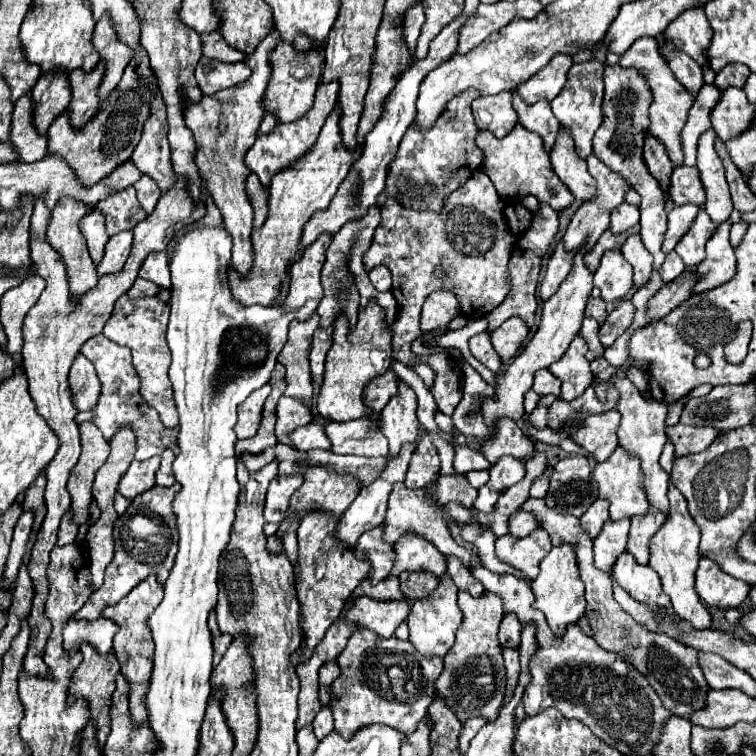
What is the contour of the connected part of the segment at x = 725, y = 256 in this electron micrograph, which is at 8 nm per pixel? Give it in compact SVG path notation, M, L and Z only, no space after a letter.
M730 221L722 223L712 235L712 239L706 243L706 259L696 267L698 283L694 287L694 293L710 291L712 287L718 287L734 277L736 257L728 241L730 225L732 225Z

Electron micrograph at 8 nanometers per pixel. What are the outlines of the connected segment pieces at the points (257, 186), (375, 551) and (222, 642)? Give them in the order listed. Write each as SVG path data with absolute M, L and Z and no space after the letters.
M250 173L246 179L246 193L248 193L248 199L254 207L254 227L260 227L266 219L266 213L268 213L268 209L266 209L268 189L262 187L260 179L254 173Z
M382 525L364 533L358 539L354 553L358 559L368 559L372 583L382 581L394 565L394 549L382 541Z
M212 611L212 615L208 617L208 627L210 627L210 633L212 633L212 643L214 643L214 663L220 661L220 657L224 655L224 651L230 647L232 639L230 635L222 635L218 631L218 625L216 625L216 613Z

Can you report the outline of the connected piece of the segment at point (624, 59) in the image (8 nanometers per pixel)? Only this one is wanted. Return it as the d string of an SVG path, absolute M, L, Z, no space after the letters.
M652 37L636 39L636 43L626 53L620 55L618 65L620 67L632 67L646 79L646 83L648 83L648 87L652 91L652 97L654 97L654 101L652 101L652 105L648 109L650 111L650 131L652 131L654 137L658 137L666 145L666 151L668 151L672 163L682 165L682 149L680 149L678 133L682 131L682 127L686 123L688 109L694 103L694 95L690 91L684 91L684 87L680 87L680 81L672 75L670 67L666 65L666 61L662 59L662 55L658 51L656 39L652 39Z

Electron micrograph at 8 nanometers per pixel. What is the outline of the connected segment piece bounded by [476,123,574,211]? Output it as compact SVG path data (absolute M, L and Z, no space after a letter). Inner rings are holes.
M516 123L514 129L502 139L494 137L490 131L478 131L476 145L484 153L484 173L490 177L500 197L520 199L524 195L534 195L540 203L548 203L556 211L566 209L574 201L574 195L568 191L568 187L564 187L564 183L552 171L540 135L528 131L520 123Z

